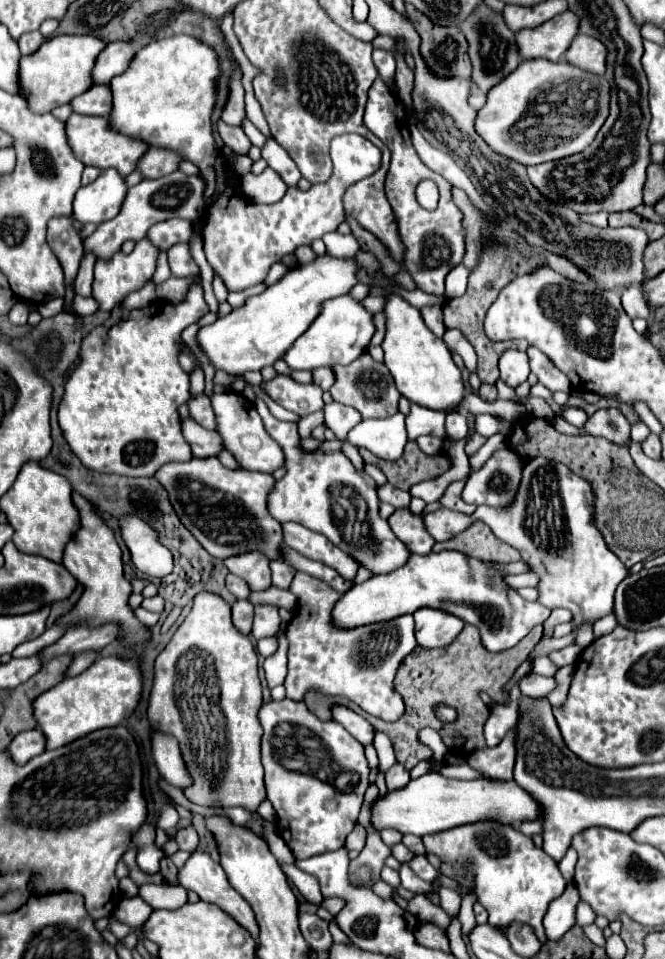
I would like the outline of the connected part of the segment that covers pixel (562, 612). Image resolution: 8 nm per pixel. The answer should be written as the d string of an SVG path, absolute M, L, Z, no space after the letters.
M555 609L551 613L551 617L545 621L545 635L551 637L553 635L553 627L557 623L565 623L565 621L571 621L571 611L567 611L567 609Z

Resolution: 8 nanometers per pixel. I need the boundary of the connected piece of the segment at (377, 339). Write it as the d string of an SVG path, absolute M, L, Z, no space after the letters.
M383 312L376 313L373 317L375 317L375 337L371 337L371 347L381 345L386 333L386 317L383 317Z

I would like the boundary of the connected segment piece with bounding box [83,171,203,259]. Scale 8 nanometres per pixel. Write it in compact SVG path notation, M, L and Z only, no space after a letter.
M175 171L161 179L143 179L139 185L127 191L127 197L121 205L121 211L115 219L105 221L97 227L97 231L83 241L85 253L93 253L97 259L111 259L125 241L139 241L147 235L147 229L159 221L167 221L173 217L181 217L187 221L195 221L203 215L203 181L195 177L187 177L181 171Z

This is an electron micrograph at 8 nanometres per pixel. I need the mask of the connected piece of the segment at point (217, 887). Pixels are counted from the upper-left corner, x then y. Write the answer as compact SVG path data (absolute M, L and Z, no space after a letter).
M197 851L191 853L191 857L189 857L187 863L183 865L183 869L179 871L179 883L181 883L185 889L195 891L203 901L219 905L225 913L229 913L241 927L245 927L245 929L251 933L251 937L255 939L255 943L259 943L259 927L257 927L255 913L253 913L251 905L229 885L223 867L221 867L219 863L215 863L207 853L197 853Z

